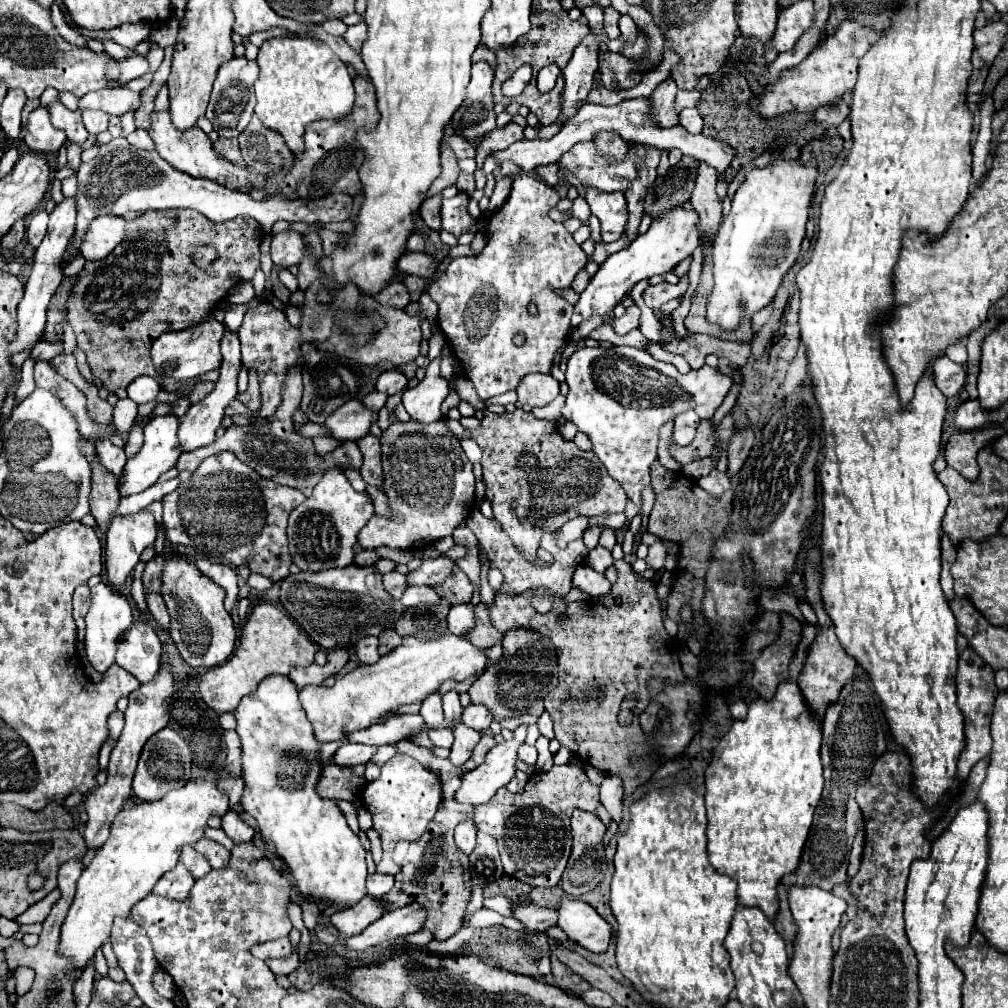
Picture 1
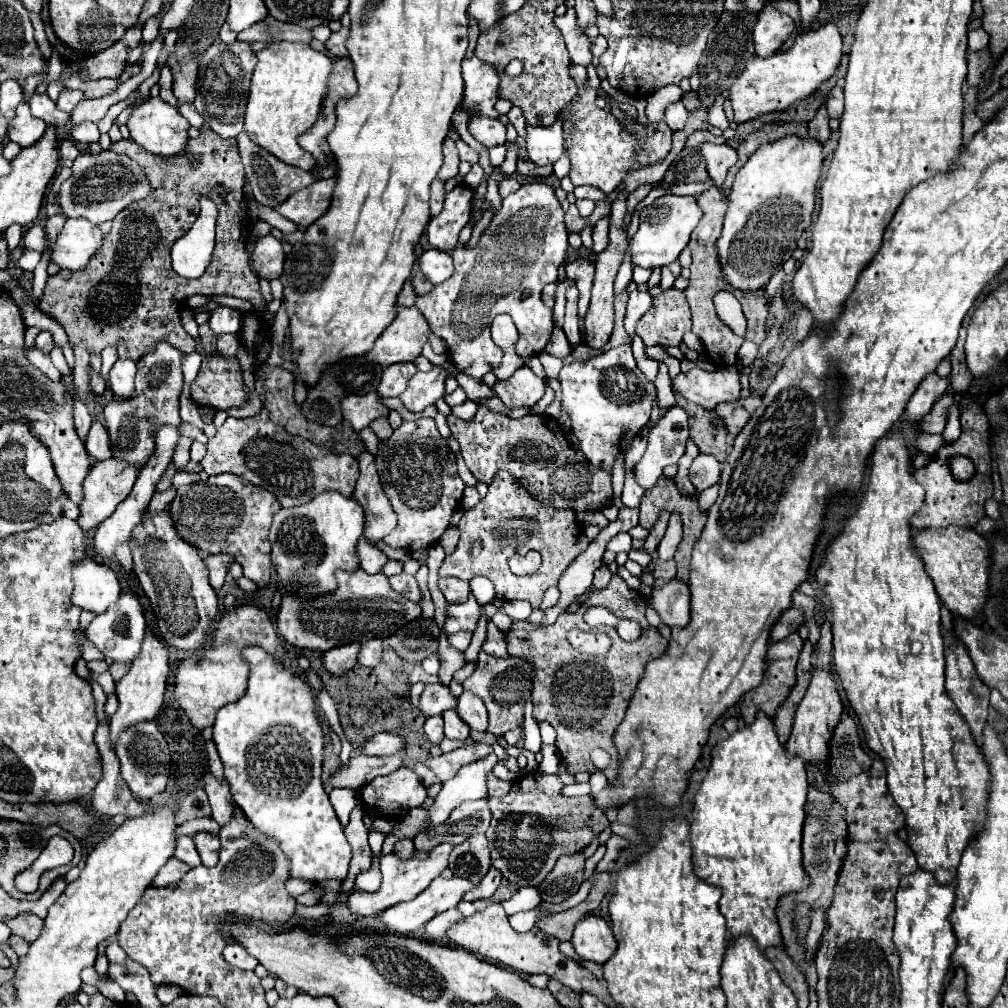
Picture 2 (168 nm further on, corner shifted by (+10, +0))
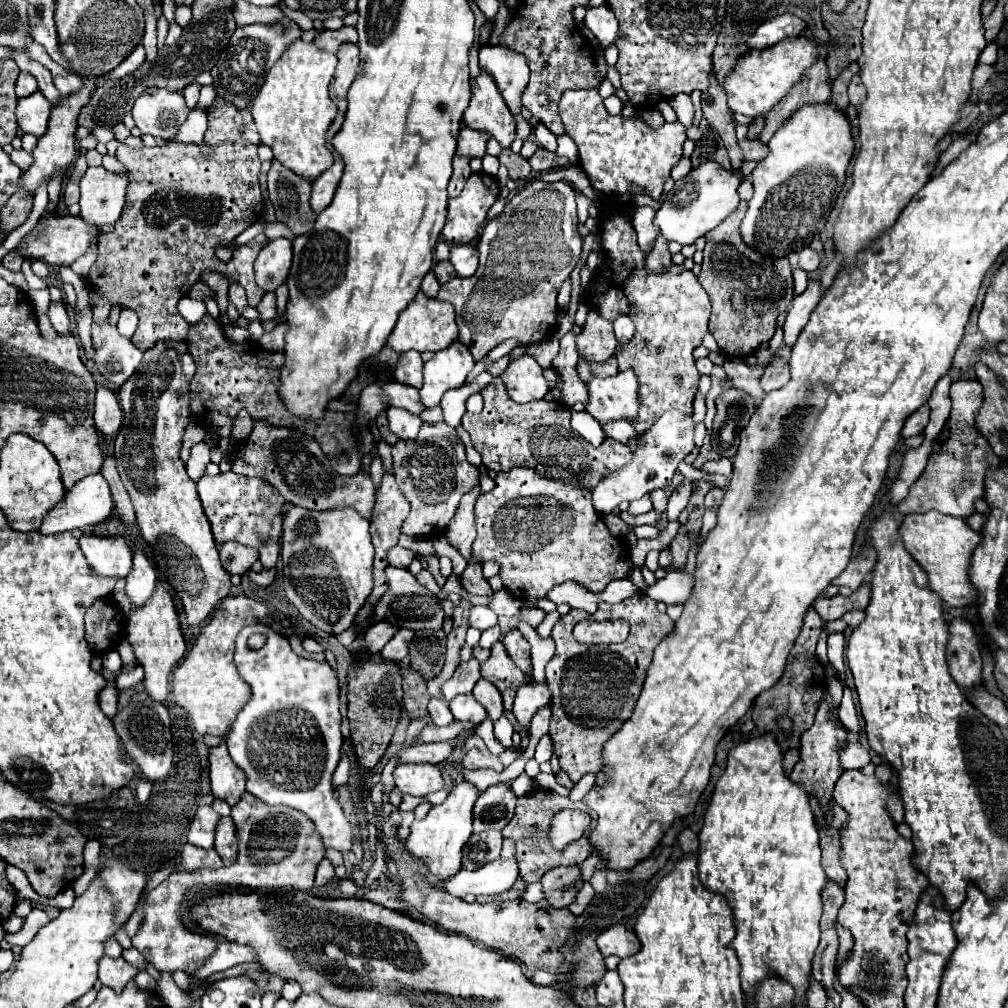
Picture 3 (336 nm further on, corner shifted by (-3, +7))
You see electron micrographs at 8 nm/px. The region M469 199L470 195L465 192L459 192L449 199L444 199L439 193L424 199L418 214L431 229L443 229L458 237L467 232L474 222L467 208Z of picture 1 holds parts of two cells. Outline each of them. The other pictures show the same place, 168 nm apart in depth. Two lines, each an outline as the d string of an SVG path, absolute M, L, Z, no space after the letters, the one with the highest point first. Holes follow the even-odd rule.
M459 192L457 195L444 199L441 205L442 229L458 237L469 230L474 218L469 215L468 202L470 195Z
M441 193L431 196L424 199L424 202L422 202L421 207L418 210L421 220L435 231L442 230L440 211L443 200L444 198L441 197Z

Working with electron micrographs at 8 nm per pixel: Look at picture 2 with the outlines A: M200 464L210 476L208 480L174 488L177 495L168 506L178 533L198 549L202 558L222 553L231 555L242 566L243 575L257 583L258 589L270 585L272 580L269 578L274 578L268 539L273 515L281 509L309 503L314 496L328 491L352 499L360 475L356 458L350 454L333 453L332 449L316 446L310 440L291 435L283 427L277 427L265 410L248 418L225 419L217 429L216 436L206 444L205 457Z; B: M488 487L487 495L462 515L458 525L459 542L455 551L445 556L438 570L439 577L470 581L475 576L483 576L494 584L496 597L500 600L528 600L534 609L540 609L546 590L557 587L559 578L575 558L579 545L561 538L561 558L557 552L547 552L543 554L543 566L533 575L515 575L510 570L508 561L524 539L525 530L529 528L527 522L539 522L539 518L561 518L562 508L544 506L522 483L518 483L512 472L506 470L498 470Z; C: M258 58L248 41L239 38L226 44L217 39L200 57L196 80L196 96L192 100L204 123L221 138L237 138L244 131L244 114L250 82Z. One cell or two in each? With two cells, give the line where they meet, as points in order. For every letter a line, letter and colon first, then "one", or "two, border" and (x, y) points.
A: two, border (210, 477), (222, 472), (244, 476), (255, 485), (270, 491), (282, 508)
B: one
C: one

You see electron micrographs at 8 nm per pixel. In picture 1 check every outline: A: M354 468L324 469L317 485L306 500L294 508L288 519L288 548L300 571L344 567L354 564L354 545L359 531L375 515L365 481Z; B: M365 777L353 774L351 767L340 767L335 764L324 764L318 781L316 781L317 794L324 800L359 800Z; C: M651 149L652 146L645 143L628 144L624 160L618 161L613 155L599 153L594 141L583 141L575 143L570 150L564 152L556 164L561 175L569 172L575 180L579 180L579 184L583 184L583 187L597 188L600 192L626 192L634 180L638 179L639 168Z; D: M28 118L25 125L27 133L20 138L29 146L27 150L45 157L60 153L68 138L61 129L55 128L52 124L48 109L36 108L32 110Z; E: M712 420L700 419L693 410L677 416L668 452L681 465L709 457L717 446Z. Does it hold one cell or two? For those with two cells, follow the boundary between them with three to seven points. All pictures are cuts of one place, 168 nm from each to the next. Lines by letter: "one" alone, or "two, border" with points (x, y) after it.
A: two, border (340, 468), (348, 482), (355, 489), (365, 491)
B: one
C: one
D: one
E: two, border (700, 419), (692, 439), (686, 445), (680, 445), (671, 439)

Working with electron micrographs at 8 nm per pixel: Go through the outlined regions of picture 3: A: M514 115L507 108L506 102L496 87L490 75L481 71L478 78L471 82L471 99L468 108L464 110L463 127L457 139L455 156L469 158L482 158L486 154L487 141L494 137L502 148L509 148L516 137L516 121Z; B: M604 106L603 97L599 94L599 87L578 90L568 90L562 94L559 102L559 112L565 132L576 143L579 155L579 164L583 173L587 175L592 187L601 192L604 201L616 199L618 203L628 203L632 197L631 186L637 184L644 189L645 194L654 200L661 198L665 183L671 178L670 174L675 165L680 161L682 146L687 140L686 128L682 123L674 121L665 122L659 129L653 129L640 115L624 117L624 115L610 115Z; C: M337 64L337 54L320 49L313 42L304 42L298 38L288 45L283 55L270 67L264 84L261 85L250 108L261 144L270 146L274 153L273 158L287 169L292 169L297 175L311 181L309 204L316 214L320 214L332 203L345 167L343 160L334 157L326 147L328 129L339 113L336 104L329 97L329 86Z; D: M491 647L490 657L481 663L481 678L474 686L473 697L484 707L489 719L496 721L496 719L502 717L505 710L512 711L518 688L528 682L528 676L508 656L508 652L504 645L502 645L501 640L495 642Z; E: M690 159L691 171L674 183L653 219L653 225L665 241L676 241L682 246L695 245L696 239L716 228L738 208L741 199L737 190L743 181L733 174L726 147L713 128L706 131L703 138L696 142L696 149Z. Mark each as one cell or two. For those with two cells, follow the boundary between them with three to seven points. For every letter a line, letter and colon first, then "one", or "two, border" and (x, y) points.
A: two, border (464, 125), (481, 130), (491, 136)
B: one
C: two, border (336, 157), (332, 164), (311, 182)
D: two, border (481, 678), (489, 680), (497, 688), (504, 710)
E: two, border (692, 168), (712, 160), (730, 170)

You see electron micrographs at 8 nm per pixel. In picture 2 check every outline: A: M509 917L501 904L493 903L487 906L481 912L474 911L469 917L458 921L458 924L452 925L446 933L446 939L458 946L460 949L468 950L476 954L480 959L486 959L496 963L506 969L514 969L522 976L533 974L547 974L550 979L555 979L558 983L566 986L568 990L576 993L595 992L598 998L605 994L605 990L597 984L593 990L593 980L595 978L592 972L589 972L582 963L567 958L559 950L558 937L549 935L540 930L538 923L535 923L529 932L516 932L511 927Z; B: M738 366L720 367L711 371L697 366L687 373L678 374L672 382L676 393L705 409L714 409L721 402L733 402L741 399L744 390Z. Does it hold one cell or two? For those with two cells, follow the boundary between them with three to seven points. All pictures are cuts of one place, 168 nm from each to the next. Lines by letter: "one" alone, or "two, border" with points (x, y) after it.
A: one
B: one

